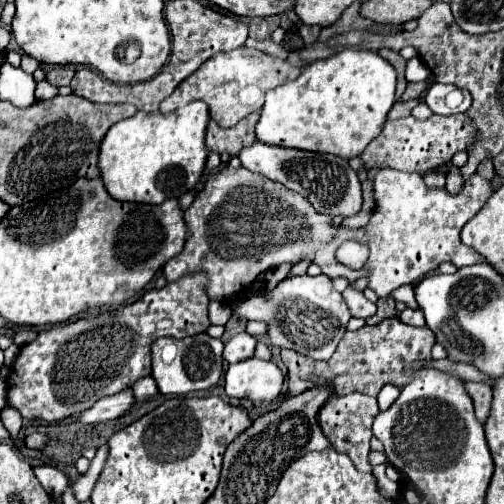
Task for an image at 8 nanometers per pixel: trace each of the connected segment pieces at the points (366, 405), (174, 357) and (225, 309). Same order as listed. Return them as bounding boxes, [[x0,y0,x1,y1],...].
[[319,393,379,473],[151,331,223,395],[209,301,231,325]]

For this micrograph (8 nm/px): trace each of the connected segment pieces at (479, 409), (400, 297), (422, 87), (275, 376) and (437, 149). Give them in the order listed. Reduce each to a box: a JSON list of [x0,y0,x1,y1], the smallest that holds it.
[[467,381,491,423],[391,285,419,309],[403,81,427,101],[225,357,283,401],[361,113,469,173]]

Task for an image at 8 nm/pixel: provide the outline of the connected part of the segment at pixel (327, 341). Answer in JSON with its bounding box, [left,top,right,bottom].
[233,275,351,359]

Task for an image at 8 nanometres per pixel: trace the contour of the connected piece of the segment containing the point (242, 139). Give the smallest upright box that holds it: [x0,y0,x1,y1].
[207,113,259,155]

